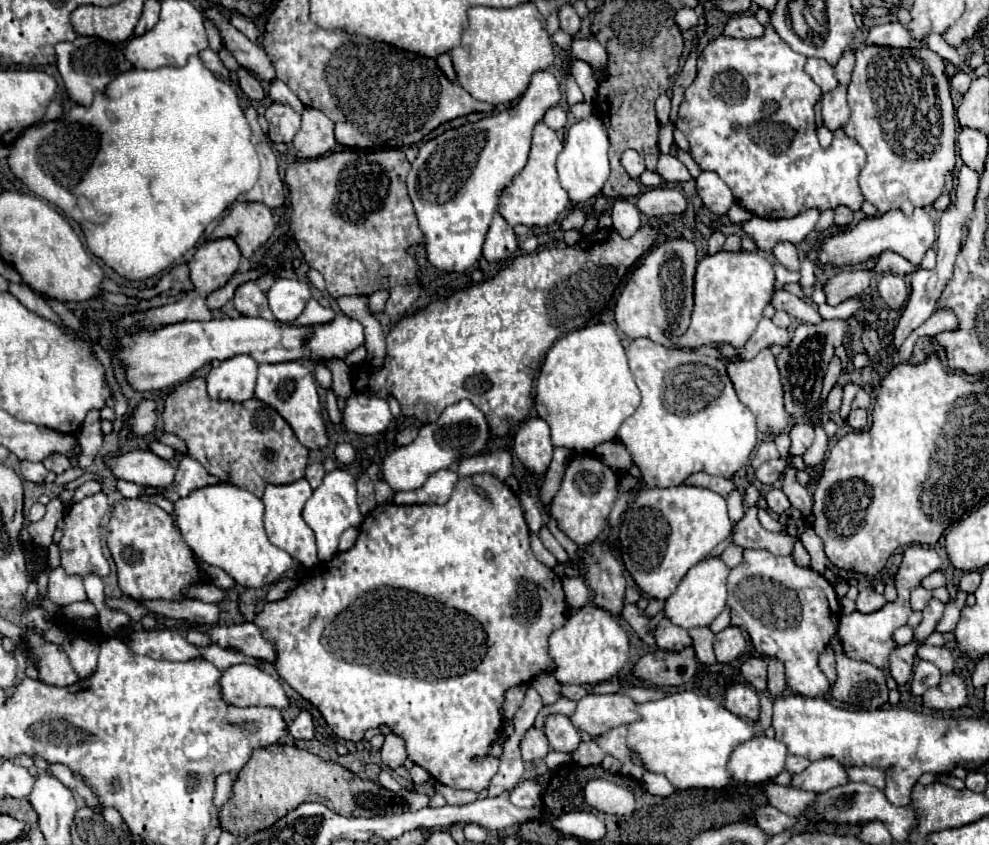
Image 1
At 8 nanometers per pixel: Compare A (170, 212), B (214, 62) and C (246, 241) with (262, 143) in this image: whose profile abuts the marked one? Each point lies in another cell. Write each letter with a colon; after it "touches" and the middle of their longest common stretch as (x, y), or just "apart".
A: touches (256, 152)
B: apart
C: touches (255, 201)

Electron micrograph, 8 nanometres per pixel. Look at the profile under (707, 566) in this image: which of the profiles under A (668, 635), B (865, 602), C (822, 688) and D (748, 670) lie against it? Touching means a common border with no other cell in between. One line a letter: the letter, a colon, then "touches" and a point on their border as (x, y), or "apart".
A: touches (675, 623)
B: apart
C: touches (726, 587)
D: apart

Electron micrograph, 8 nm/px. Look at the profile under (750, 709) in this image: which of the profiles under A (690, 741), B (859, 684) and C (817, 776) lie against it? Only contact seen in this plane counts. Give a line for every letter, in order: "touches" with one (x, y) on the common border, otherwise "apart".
A: touches (738, 715)
B: apart
C: apart

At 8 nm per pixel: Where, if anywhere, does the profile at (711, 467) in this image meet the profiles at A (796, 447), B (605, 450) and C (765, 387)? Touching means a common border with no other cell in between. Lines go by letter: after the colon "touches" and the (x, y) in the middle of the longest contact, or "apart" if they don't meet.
A: apart
B: touches (626, 448)
C: touches (741, 401)

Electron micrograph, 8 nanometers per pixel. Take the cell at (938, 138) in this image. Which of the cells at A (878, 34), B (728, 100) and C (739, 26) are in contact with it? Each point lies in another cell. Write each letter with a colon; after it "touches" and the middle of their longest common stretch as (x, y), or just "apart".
A: touches (894, 47)
B: touches (865, 162)
C: apart

